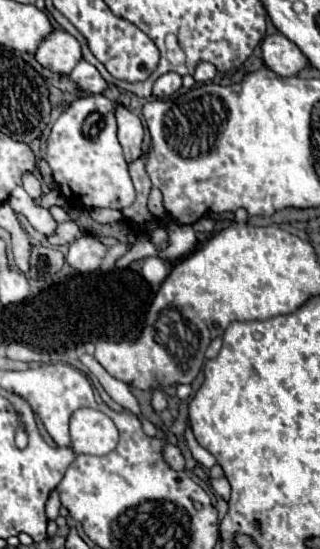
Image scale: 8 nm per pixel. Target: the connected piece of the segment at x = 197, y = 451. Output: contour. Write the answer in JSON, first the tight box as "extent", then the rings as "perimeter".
{"extent":[184,425,217,469],"perimeter":[[[189,425],[185,430],[184,437],[187,442],[187,446],[197,463],[201,464],[206,469],[210,469],[217,464],[216,458],[199,445]]]}

